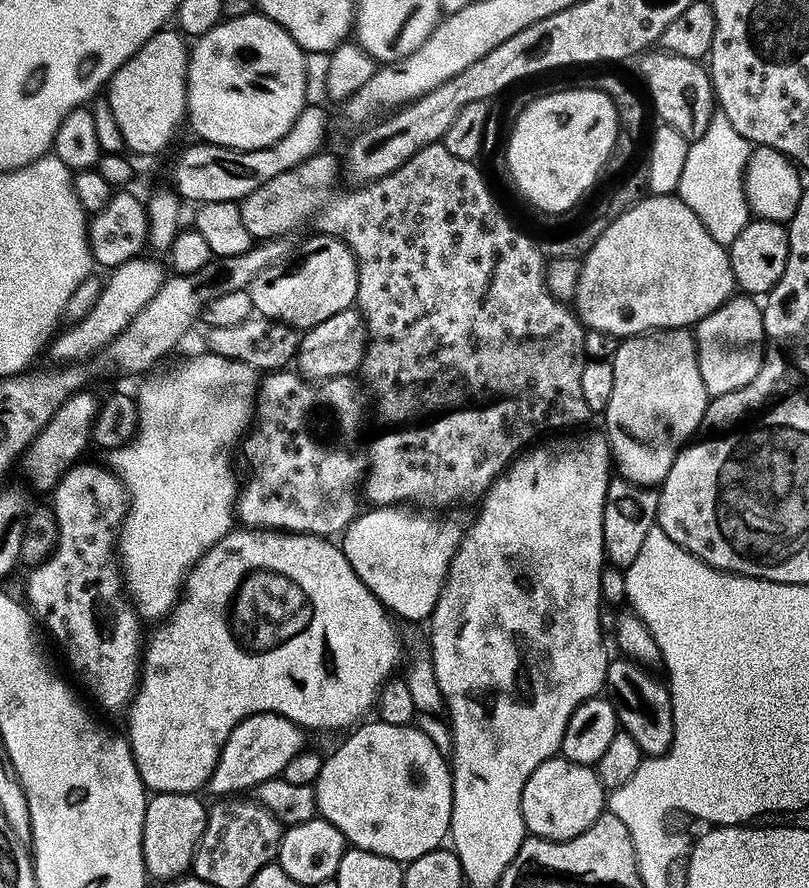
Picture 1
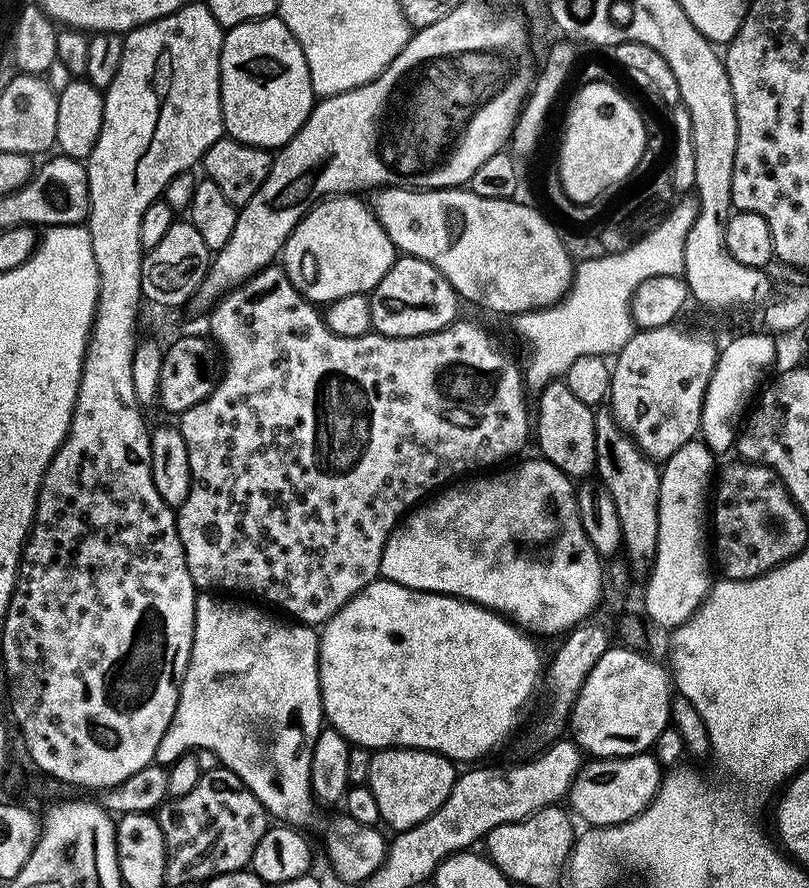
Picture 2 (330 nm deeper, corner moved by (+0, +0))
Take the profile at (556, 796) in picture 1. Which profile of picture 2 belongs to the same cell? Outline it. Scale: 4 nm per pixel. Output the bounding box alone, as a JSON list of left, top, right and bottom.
[566,752,661,828]

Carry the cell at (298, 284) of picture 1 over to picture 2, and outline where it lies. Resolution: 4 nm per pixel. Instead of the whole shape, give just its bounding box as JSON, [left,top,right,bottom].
[282,194,397,306]

